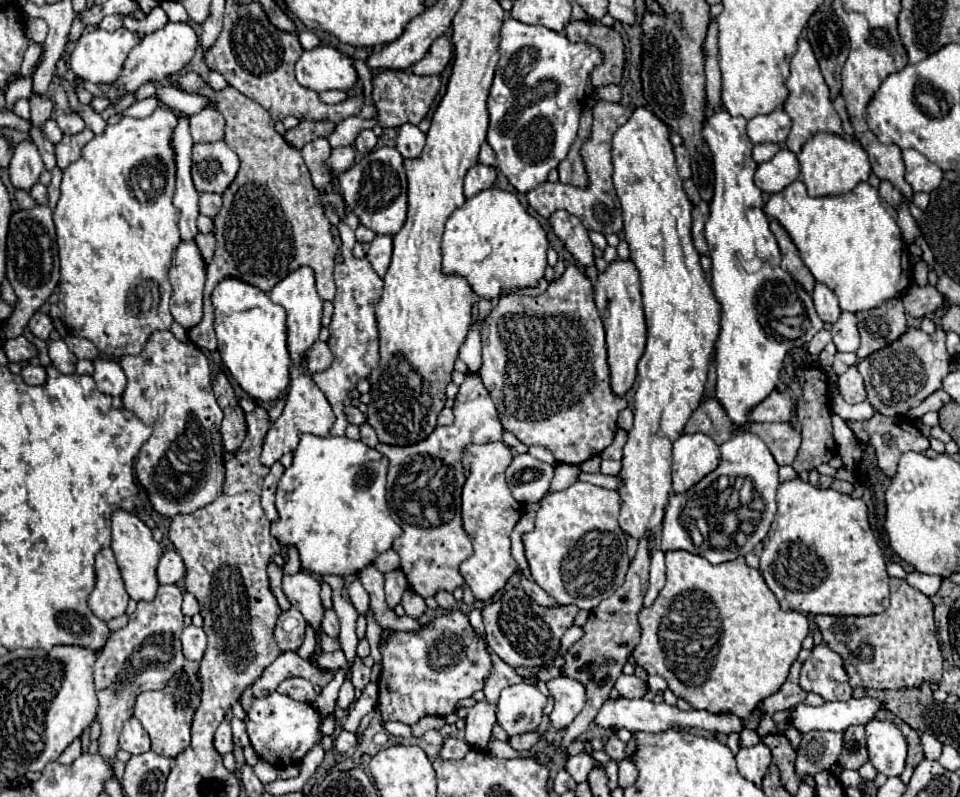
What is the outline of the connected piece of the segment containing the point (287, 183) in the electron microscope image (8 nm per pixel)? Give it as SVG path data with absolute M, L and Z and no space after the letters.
M196 72L180 76L176 84L182 92L206 96L210 100L208 106L222 112L228 122L224 142L240 158L240 170L234 182L222 194L224 204L214 218L214 236L218 244L216 254L206 270L204 318L198 326L186 332L186 338L190 342L214 352L214 306L210 306L210 294L214 286L222 282L222 278L238 278L242 282L258 286L258 290L262 292L270 292L282 278L286 278L300 266L308 266L314 270L316 290L320 298L334 298L336 286L332 272L338 248L330 232L332 224L326 218L326 208L332 206L336 214L346 214L346 206L340 194L326 194L314 188L302 154L274 130L274 120L260 104L246 98L232 86L226 86L224 90L212 90Z

